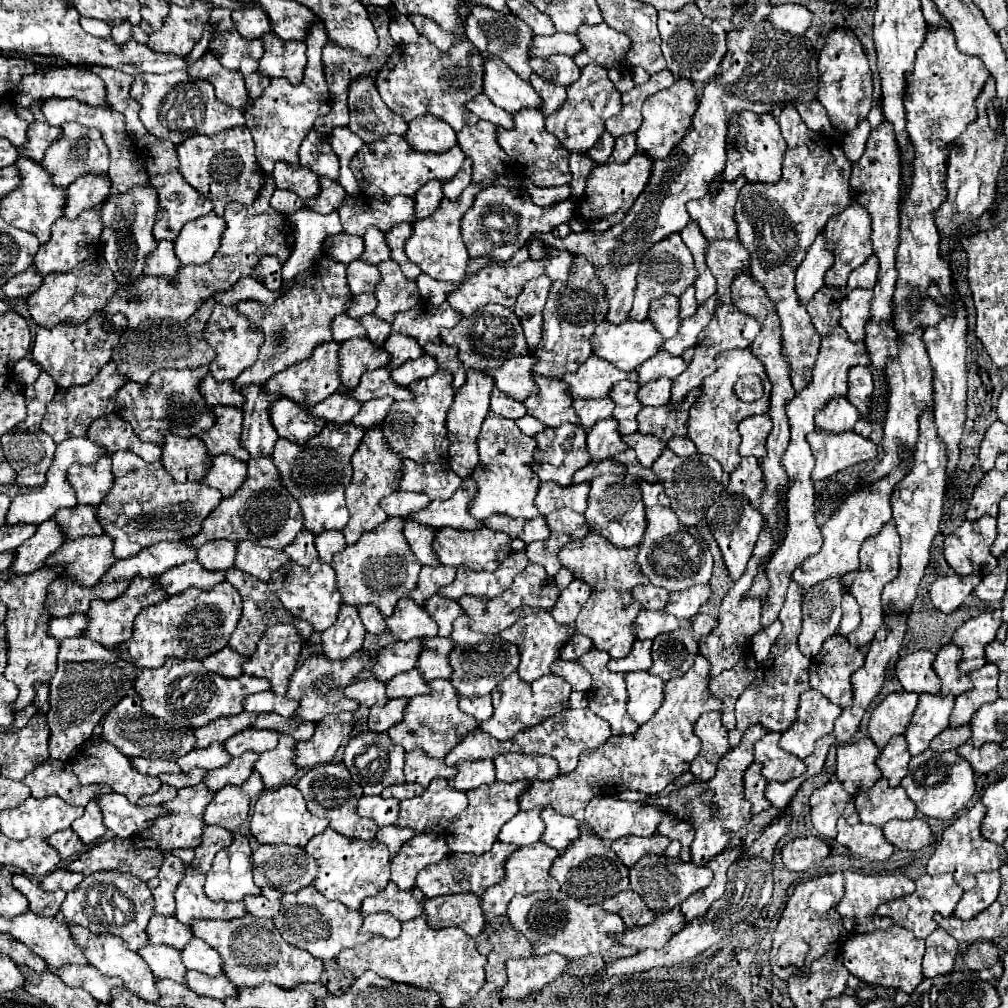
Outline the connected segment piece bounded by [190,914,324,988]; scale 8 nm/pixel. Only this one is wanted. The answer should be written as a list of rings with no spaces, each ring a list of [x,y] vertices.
[[[244,914],[242,918],[234,922],[218,922],[218,920],[206,920],[206,922],[194,922],[190,926],[192,934],[196,938],[202,938],[208,946],[218,950],[222,958],[224,976],[234,982],[234,986],[258,986],[264,982],[292,988],[296,984],[304,982],[320,982],[320,976],[324,972],[322,960],[314,958],[306,950],[288,946],[280,932],[270,924],[262,922],[262,918],[250,918]]]

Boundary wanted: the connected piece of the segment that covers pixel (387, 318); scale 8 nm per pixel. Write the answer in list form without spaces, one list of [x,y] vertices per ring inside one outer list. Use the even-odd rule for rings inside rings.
[[[386,260],[378,264],[378,270],[382,274],[382,282],[374,292],[378,298],[378,308],[374,310],[374,314],[384,322],[392,324],[394,314],[410,310],[412,306],[420,304],[422,298],[416,280],[406,278],[394,260]]]

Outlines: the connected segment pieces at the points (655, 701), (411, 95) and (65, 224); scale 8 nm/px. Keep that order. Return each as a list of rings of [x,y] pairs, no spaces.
[[[628,672],[626,674],[628,684],[628,712],[638,722],[648,722],[654,712],[662,706],[664,698],[664,682],[658,676],[652,676],[648,672]]]
[[[418,38],[416,44],[396,46],[384,68],[376,76],[376,88],[386,106],[406,122],[418,116],[438,116],[454,130],[466,124],[476,124],[478,116],[466,110],[466,102],[482,92],[482,56],[470,40],[456,42],[450,50],[438,50],[428,38]]]
[[[90,208],[84,210],[78,218],[74,220],[66,220],[66,218],[58,218],[52,226],[52,238],[40,246],[34,264],[40,270],[40,274],[50,274],[50,272],[68,272],[72,270],[76,264],[80,264],[82,260],[90,258],[96,248],[100,246],[100,234],[102,234],[102,220],[100,220],[100,212]]]

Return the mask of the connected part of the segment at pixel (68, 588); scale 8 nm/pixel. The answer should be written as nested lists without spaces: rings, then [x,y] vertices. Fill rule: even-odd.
[[[56,578],[48,588],[46,608],[56,618],[78,614],[78,612],[86,614],[92,600],[96,600],[96,598],[114,600],[126,590],[128,584],[130,582],[126,582],[126,580],[118,580],[118,582],[108,582],[106,586],[102,586],[102,584],[78,586],[78,582]]]

